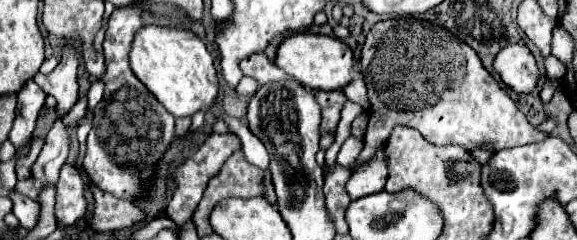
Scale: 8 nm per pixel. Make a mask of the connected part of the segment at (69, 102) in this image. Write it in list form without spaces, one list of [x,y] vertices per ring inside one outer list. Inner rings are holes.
[[[63,44],[63,58],[51,74],[35,74],[35,82],[43,88],[45,94],[57,98],[57,118],[63,118],[73,104],[77,102],[77,68],[79,68],[79,52],[77,48]]]

